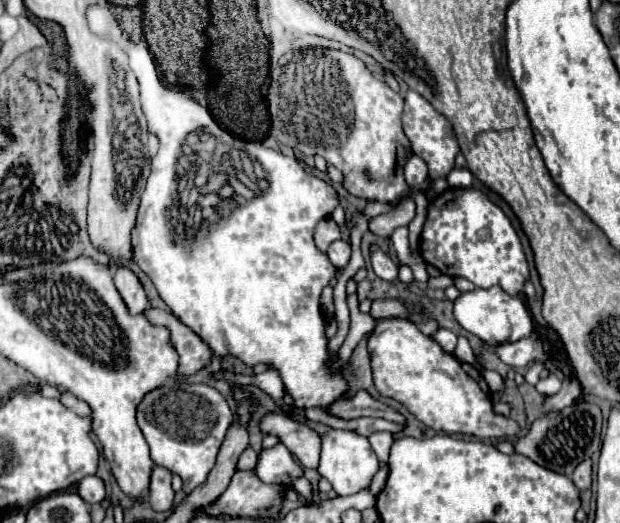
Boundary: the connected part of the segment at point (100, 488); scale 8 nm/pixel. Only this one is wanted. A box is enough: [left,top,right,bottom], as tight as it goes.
[76,475,106,503]

